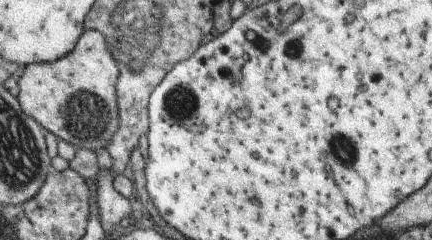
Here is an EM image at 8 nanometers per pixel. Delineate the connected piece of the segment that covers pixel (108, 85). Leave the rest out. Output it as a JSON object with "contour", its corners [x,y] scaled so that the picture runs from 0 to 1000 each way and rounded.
{"contour":[[[194,125],[181,179],[171,188],[171,213],[162,213],[153,238],[116,263],[76,263],[63,271],[60,292],[42,338],[46,388],[39,400],[60,479],[69,479],[109,546],[125,554],[137,579],[146,579],[185,621],[227,629],[245,621],[264,554],[273,554],[278,479],[273,479],[273,388],[269,350],[280,300],[273,254],[264,246],[262,213],[245,171],[245,154],[222,125]]]}

